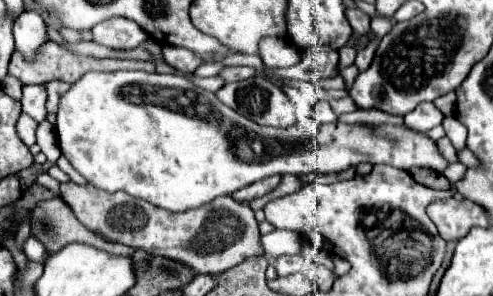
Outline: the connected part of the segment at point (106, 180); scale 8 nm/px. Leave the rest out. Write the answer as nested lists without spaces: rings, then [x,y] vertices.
[[[88,72],[84,74],[72,88],[70,92],[66,92],[60,98],[60,106],[58,106],[58,120],[56,120],[56,136],[58,136],[58,146],[62,150],[62,154],[70,160],[70,164],[90,182],[96,184],[98,188],[106,190],[106,192],[128,192],[134,198],[142,198],[146,202],[152,202],[154,206],[172,210],[172,212],[184,212],[190,208],[200,208],[204,204],[210,204],[214,198],[218,196],[230,196],[236,190],[250,186],[258,180],[264,180],[268,176],[274,174],[294,174],[294,176],[302,176],[308,172],[320,172],[320,174],[338,174],[344,172],[348,168],[360,166],[360,164],[388,164],[400,170],[410,170],[414,166],[418,168],[428,168],[434,170],[438,174],[442,174],[448,168],[446,158],[440,154],[436,142],[418,130],[412,130],[404,124],[376,124],[376,126],[368,126],[368,124],[342,124],[342,122],[330,122],[330,124],[318,124],[318,122],[308,122],[308,126],[304,126],[302,130],[298,126],[290,126],[290,128],[272,128],[272,126],[260,126],[254,124],[252,120],[244,118],[242,114],[234,112],[232,108],[224,106],[212,92],[202,90],[198,86],[194,86],[192,82],[188,82],[182,76],[172,76],[172,74],[148,74],[148,72]]]

